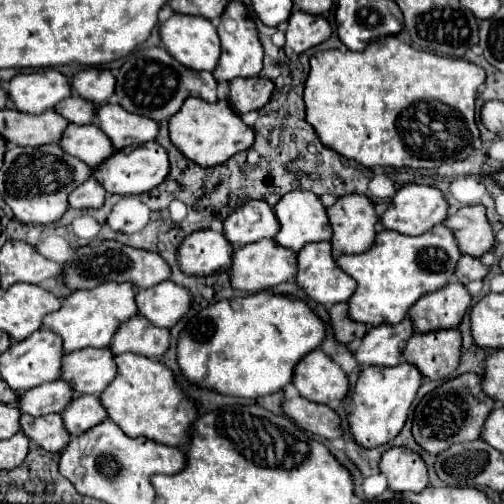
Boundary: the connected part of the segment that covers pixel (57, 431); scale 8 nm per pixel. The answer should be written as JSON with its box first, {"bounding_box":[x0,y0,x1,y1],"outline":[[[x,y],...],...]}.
{"bounding_box":[19,414,71,452],"outline":[[[47,414],[47,416],[21,416],[19,418],[21,432],[41,446],[47,452],[61,452],[71,438],[69,432],[63,428],[61,414]]]}

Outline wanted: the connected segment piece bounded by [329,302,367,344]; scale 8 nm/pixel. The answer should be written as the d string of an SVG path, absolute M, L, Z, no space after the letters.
M339 302L335 306L331 306L329 310L329 316L331 316L331 328L333 328L333 338L339 342L339 344L349 344L349 342L355 342L355 340L361 340L363 334L367 332L367 328L355 320L351 320L347 316L347 304L345 302Z

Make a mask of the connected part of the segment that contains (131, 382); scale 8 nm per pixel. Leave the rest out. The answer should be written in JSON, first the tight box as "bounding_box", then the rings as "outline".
{"bounding_box":[99,354,199,446],"outline":[[[135,354],[115,356],[115,366],[117,374],[99,398],[109,420],[113,420],[131,438],[145,436],[159,444],[183,446],[187,442],[187,430],[199,416],[199,410],[189,398],[181,394],[175,384],[173,372],[157,360]]]}

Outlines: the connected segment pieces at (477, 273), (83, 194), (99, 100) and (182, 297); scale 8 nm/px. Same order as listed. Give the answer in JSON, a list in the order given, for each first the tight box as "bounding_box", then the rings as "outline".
[{"bounding_box":[455,256,489,284],"outline":[[[461,256],[459,262],[457,262],[455,276],[457,276],[459,282],[465,284],[467,278],[469,278],[469,282],[471,282],[471,280],[483,280],[487,272],[489,272],[489,268],[483,266],[483,264],[479,262],[479,258],[473,258],[473,256]]]},{"bounding_box":[71,176,107,208],"outline":[[[91,176],[91,180],[87,180],[87,184],[81,184],[79,188],[75,188],[75,192],[71,192],[71,204],[79,204],[79,206],[71,206],[71,208],[101,208],[101,206],[83,206],[83,204],[103,204],[107,198],[107,190]]]},{"bounding_box":[71,68,115,104],"outline":[[[87,68],[73,76],[71,80],[75,94],[91,100],[93,104],[103,104],[115,92],[115,76],[111,70],[101,68]]]},{"bounding_box":[135,280,191,328],"outline":[[[171,280],[159,282],[153,288],[139,290],[135,296],[139,316],[147,318],[159,328],[173,328],[191,308],[191,296]]]}]

